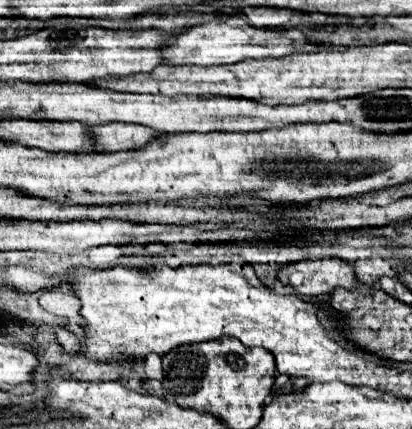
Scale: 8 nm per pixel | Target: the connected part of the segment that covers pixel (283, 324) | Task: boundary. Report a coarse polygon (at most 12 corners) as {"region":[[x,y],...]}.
{"region":[[250,264],[70,274],[66,354],[144,360],[238,338],[334,382],[352,350]]}

